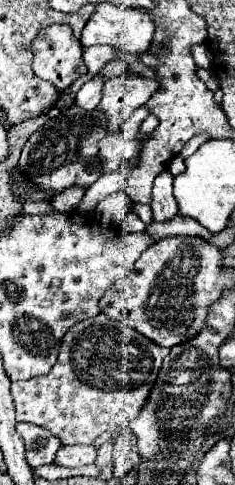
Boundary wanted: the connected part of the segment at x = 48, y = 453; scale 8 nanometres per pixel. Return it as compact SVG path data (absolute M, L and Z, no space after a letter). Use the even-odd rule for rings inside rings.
M18 423L16 431L22 435L26 443L26 461L30 467L54 463L56 453L62 447L62 443L52 433L30 423Z

